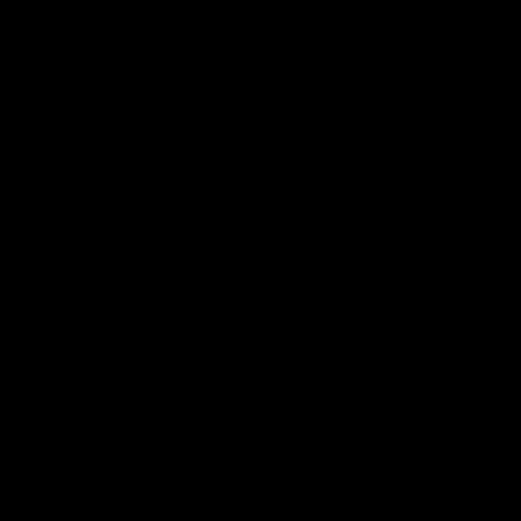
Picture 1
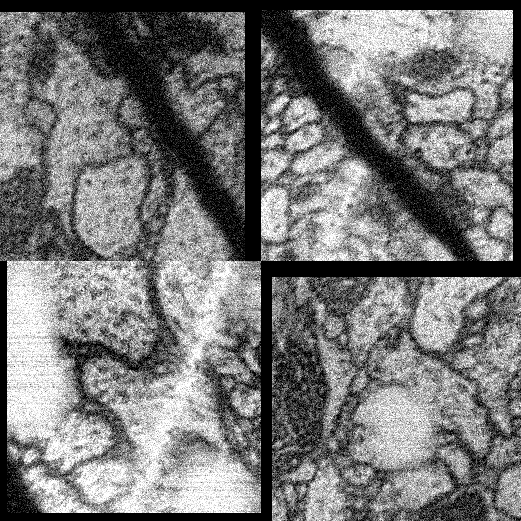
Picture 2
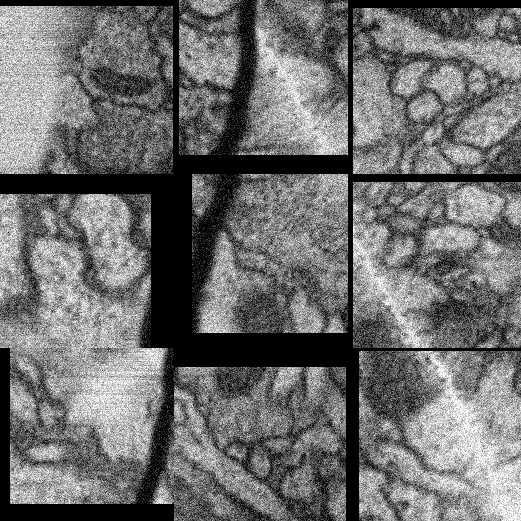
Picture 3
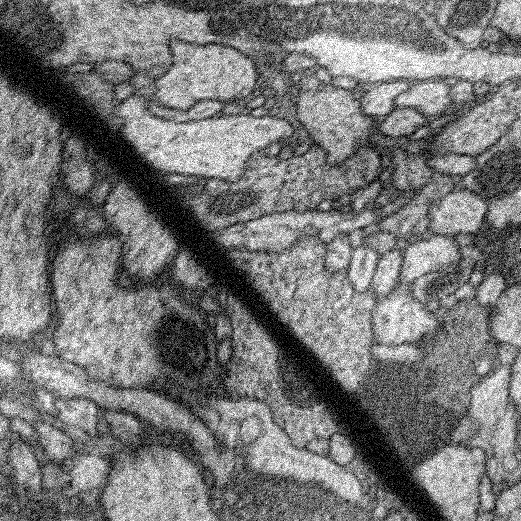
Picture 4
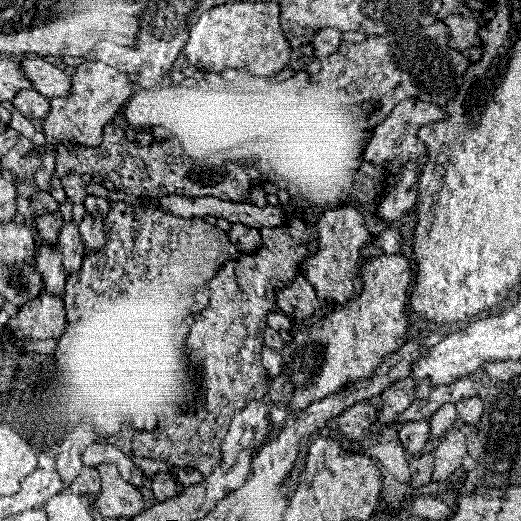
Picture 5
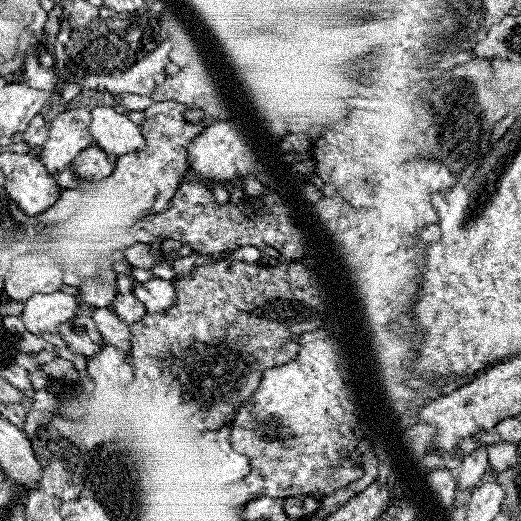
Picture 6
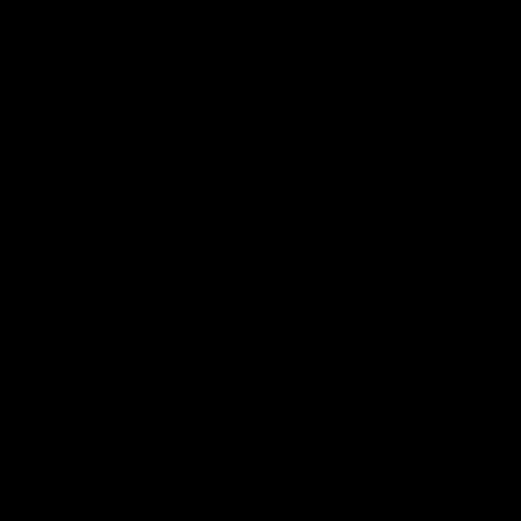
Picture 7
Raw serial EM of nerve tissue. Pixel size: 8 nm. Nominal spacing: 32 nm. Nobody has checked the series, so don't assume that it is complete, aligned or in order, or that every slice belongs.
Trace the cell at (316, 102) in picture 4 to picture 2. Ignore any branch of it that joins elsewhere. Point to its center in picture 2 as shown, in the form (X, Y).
(441, 392)

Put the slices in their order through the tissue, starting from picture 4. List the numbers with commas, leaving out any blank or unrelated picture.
4, 3, 5, 2, 6

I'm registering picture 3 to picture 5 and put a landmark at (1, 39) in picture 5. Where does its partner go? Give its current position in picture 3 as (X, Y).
(452, 42)

